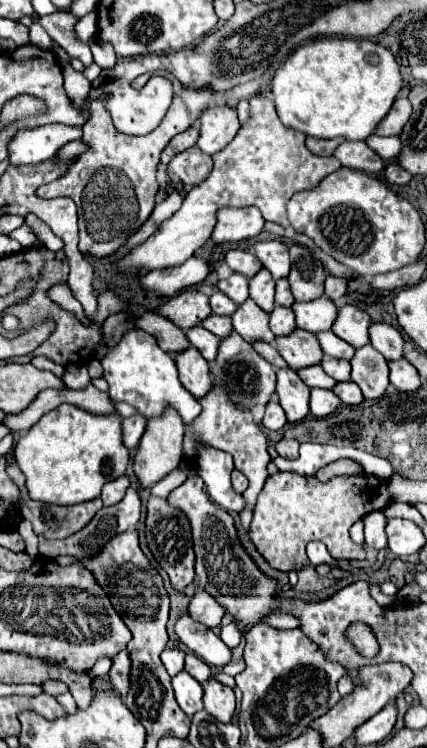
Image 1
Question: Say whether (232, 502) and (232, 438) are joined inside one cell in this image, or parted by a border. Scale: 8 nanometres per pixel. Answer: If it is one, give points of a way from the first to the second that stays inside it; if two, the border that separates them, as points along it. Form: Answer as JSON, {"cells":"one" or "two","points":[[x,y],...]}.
{"cells":"two","points":[[194,462],[198,447],[200,445],[207,445],[211,448],[223,450],[223,452],[228,452],[229,454],[231,454],[234,460],[235,469]]}

